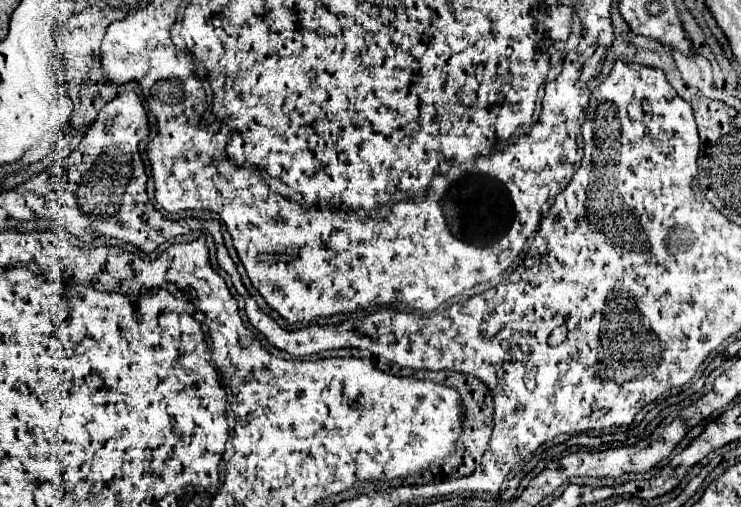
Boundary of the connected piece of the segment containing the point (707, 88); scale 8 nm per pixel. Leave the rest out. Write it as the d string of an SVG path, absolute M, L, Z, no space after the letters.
M673 51L673 57L675 57L675 63L677 63L677 69L681 71L683 81L689 87L699 89L709 99L719 99L719 101L725 103L725 89L715 87L713 77L711 77L711 63L703 55L685 57L679 51Z

